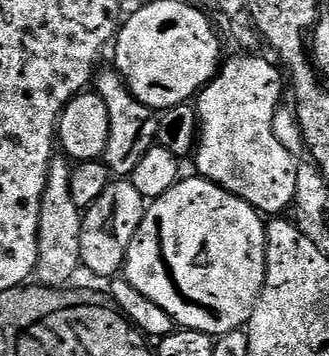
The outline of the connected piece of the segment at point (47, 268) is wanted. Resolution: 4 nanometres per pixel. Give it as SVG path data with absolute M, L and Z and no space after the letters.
M65 156L50 160L48 176L44 184L44 196L40 200L40 232L38 233L38 263L34 269L37 285L51 286L57 290L69 287L82 266L80 256L80 232L83 211L72 200L72 162Z

